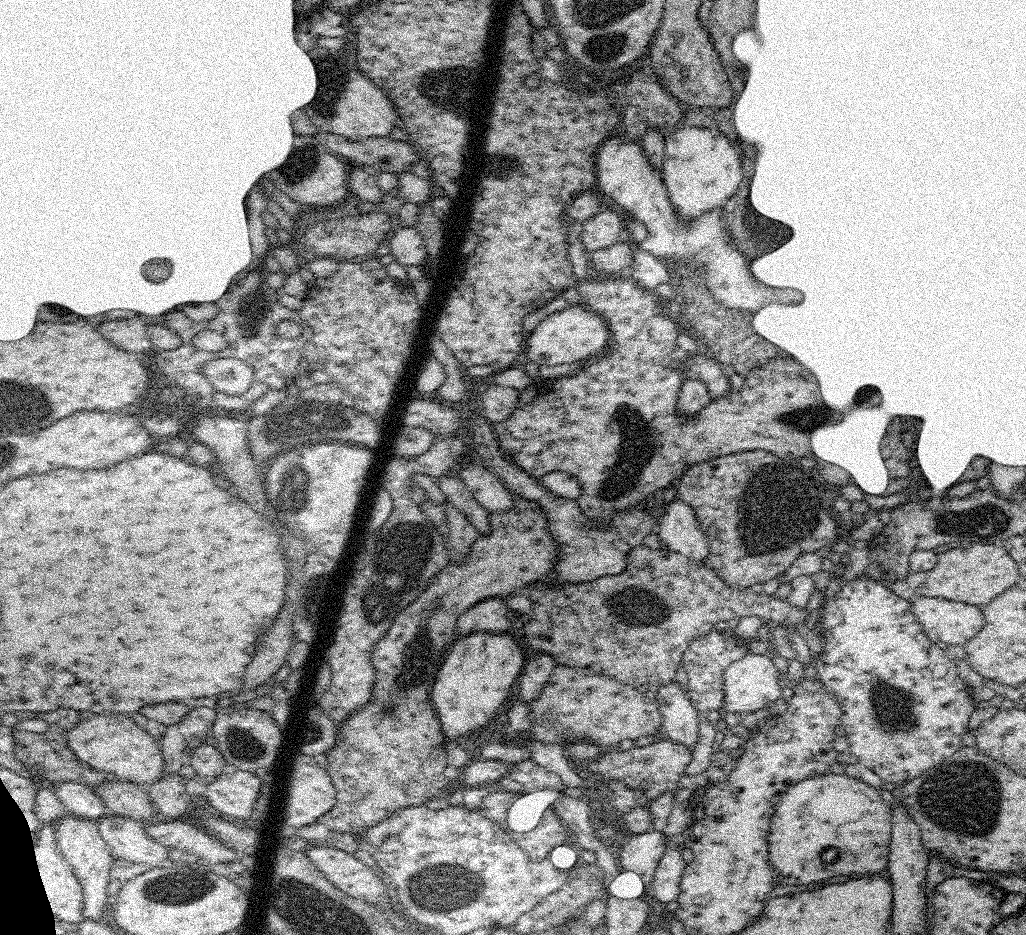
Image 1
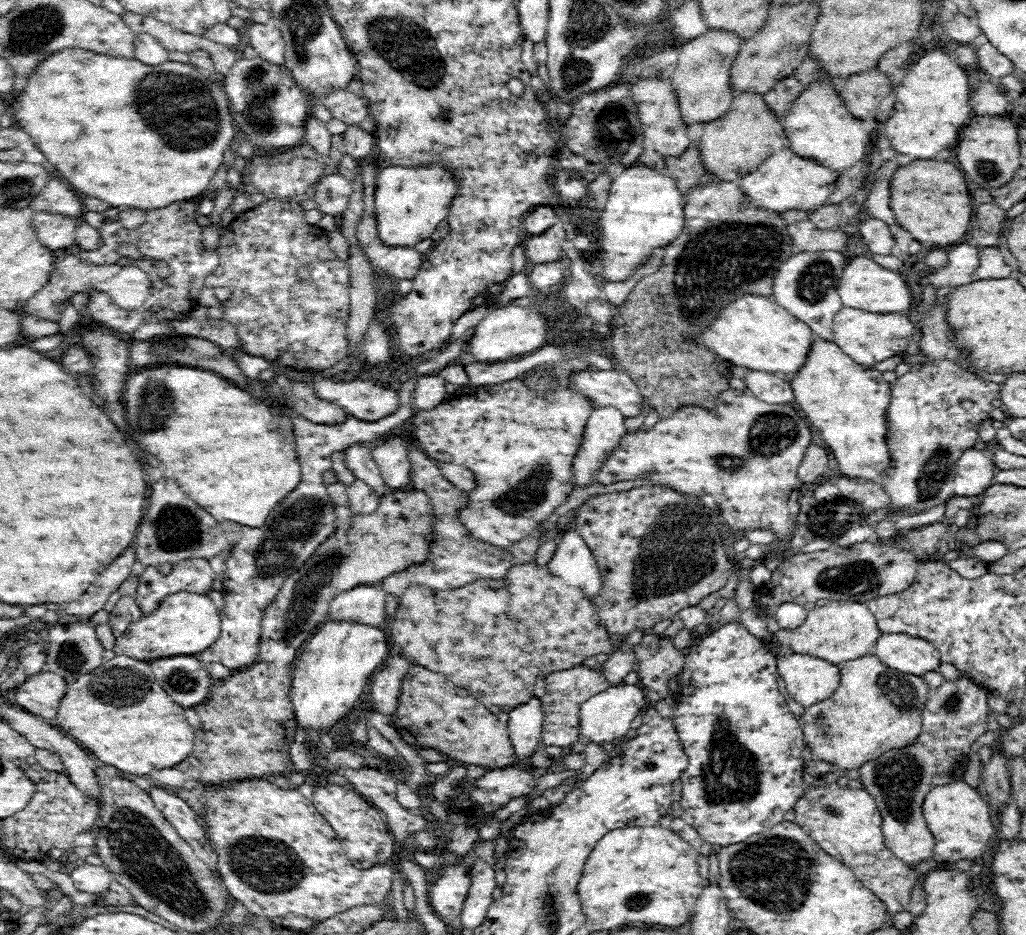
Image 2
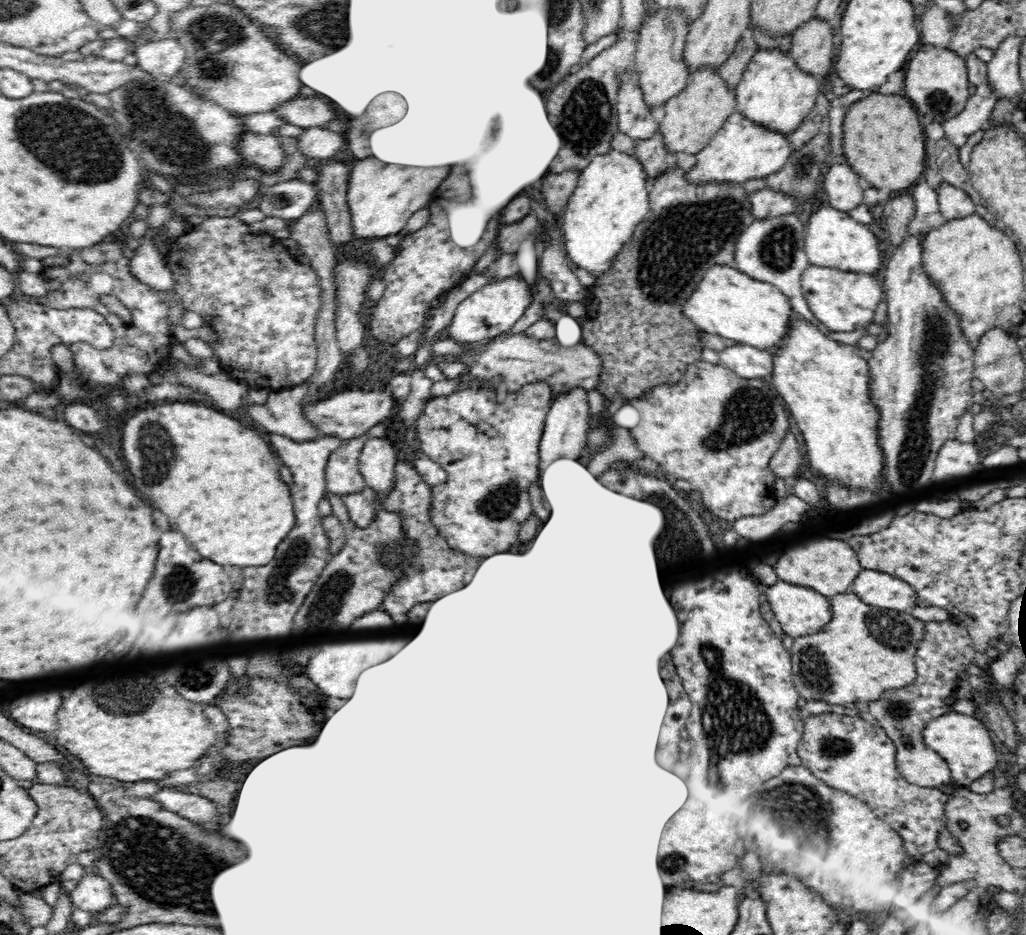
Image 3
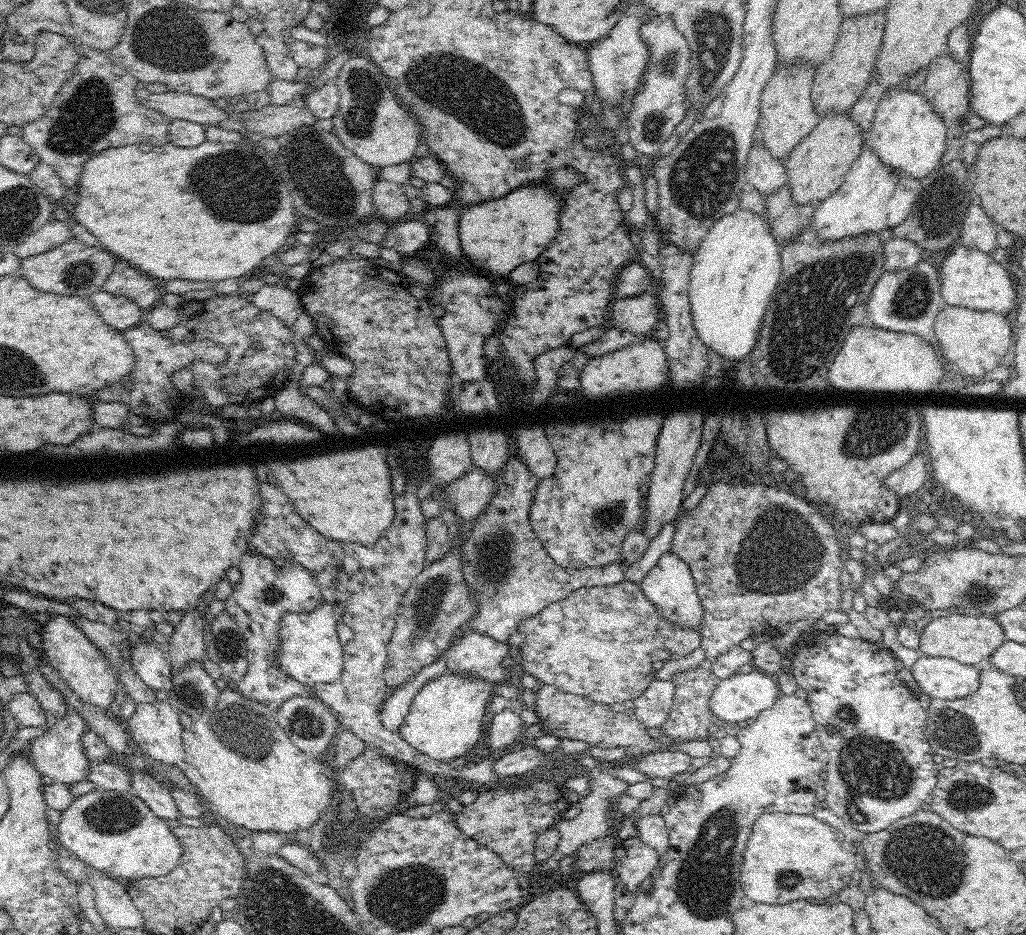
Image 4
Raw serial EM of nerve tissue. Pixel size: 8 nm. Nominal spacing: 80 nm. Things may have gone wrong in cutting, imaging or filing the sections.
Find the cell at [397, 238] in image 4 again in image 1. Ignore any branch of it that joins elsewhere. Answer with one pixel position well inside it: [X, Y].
[407, 246]

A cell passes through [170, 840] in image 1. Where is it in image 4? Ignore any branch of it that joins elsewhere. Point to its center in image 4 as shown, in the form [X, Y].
[160, 799]

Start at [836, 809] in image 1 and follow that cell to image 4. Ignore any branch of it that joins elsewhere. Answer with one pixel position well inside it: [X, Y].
[780, 843]

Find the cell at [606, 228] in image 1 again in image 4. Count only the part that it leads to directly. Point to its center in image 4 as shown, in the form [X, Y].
[638, 315]

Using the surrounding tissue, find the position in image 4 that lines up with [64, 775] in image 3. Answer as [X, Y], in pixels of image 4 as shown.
[200, 813]

